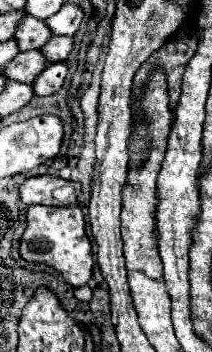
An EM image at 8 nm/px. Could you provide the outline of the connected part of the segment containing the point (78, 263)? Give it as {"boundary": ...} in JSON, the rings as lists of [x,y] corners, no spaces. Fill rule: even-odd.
{"boundary":[[[30,205],[28,207],[28,227],[20,241],[20,255],[30,263],[52,265],[64,275],[66,283],[72,287],[86,285],[92,279],[92,243],[84,231],[84,213],[80,205],[74,207],[49,207]]]}

